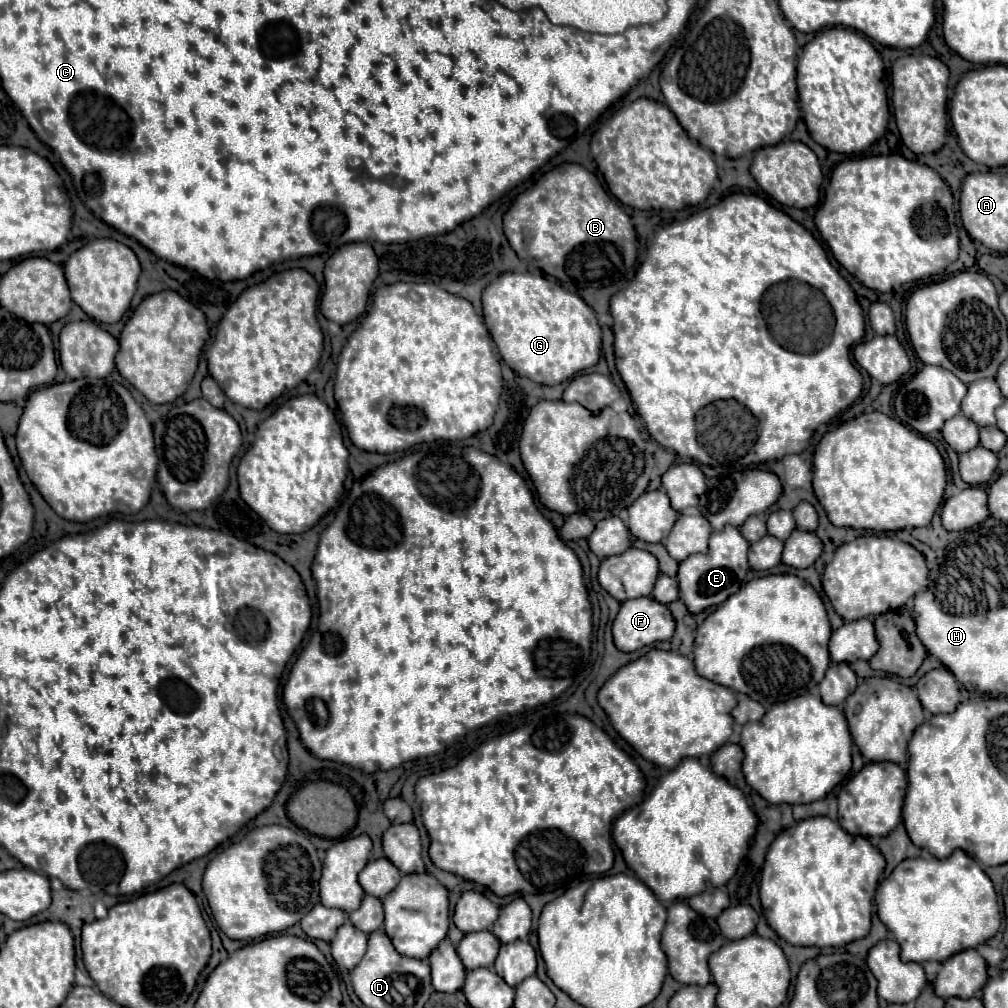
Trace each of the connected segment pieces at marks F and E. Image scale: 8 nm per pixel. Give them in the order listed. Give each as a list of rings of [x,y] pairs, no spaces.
[[[651,596],[625,600],[621,604],[619,614],[613,620],[613,640],[615,640],[615,646],[623,652],[635,652],[635,650],[649,646],[653,642],[669,640],[673,636],[673,632],[675,632],[675,620],[671,616],[669,608],[665,604],[659,604]]]
[[[727,526],[721,532],[711,534],[707,554],[691,554],[687,560],[679,564],[679,572],[677,572],[679,592],[681,592],[681,600],[685,602],[691,614],[703,612],[709,606],[717,606],[725,602],[731,594],[739,592],[741,582],[745,580],[745,574],[749,570],[747,550],[749,544],[747,540],[743,540],[741,532],[735,526]]]

